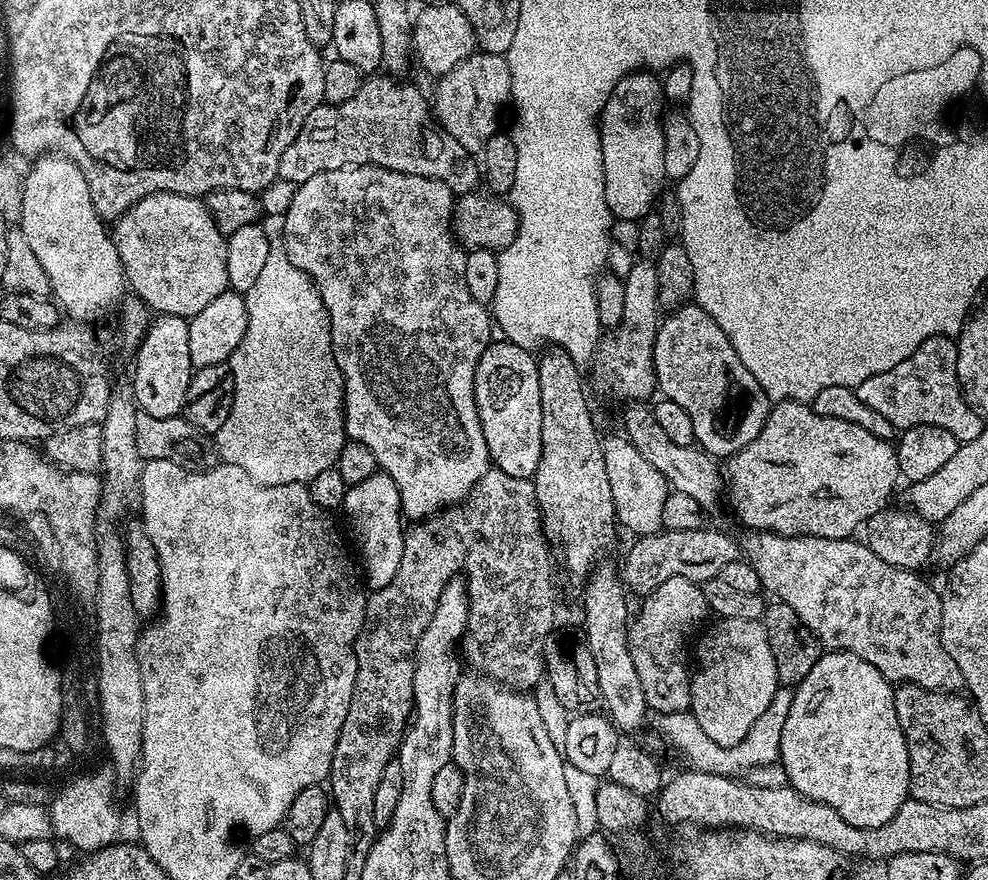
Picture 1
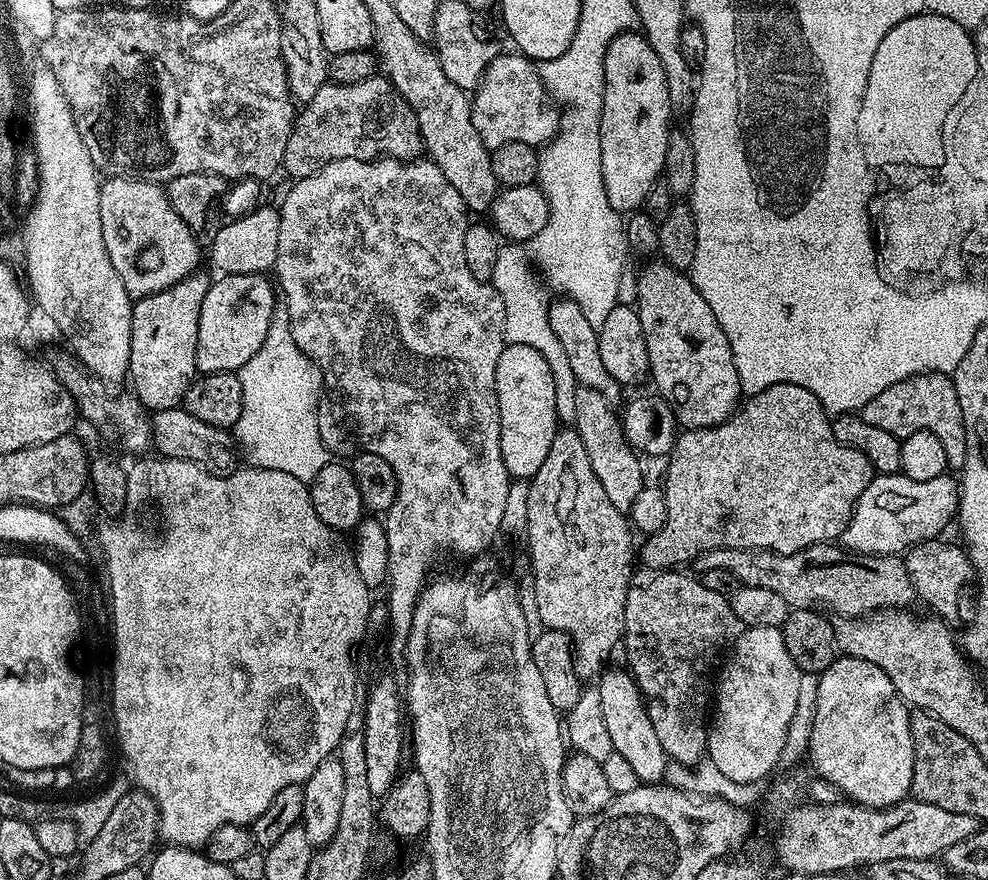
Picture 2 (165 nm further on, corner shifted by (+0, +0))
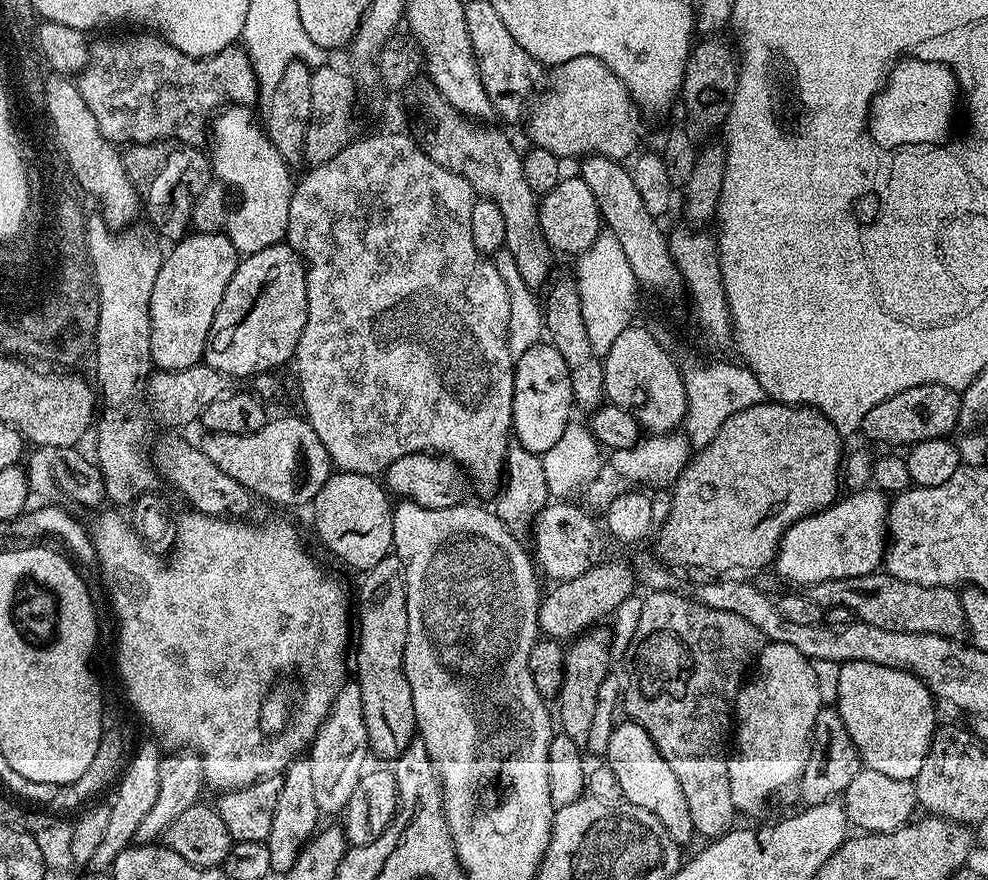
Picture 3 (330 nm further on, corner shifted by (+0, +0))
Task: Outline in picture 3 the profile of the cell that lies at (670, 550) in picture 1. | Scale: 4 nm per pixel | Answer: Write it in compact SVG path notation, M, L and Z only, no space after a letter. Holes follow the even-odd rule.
M877 570L865 576L818 582L811 585L810 595L812 600L818 602L825 610L848 608L855 619L870 626L882 626L882 630L917 632L923 636L938 634L956 638L966 628L960 592L955 587L943 584L922 586L889 576L883 570Z

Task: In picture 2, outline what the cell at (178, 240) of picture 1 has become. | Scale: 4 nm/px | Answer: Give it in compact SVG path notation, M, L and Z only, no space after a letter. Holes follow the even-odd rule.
M126 176L105 179L100 186L98 214L102 218L106 254L110 254L110 262L129 296L158 294L201 267L201 241L196 239L190 226L174 214L167 191L159 183Z

